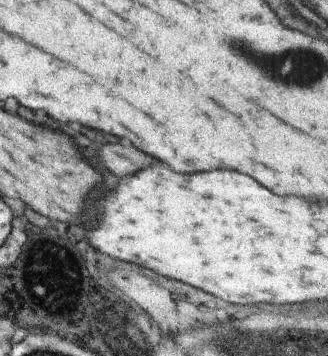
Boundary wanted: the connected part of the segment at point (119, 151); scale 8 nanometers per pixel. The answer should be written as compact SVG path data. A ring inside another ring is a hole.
M105 144L99 148L99 160L105 170L109 170L113 176L125 176L133 174L141 168L147 168L155 164L155 160L135 146L125 146L125 144Z

